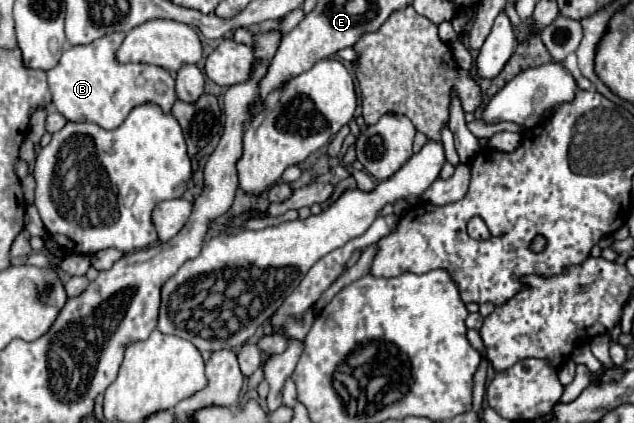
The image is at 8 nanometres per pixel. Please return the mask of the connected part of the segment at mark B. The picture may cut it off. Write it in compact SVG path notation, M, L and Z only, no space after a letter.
M122 32L108 34L86 46L70 46L62 52L56 68L48 70L48 86L54 108L70 122L96 122L104 130L114 130L124 122L132 108L152 102L168 114L178 100L174 92L174 78L168 70L150 64L120 64L110 58L110 46L120 46Z

